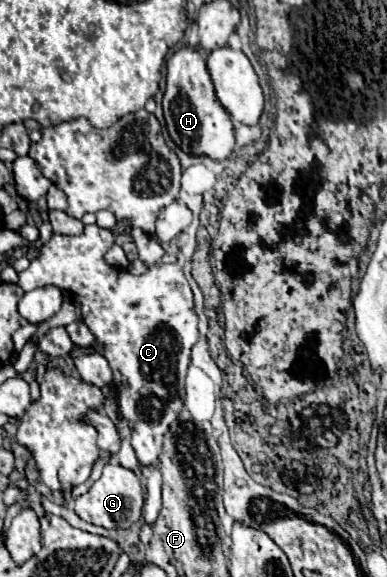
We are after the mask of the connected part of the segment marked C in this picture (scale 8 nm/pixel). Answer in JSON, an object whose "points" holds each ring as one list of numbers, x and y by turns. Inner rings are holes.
{"points":[[126,222,116,224,114,228,98,228,96,224,86,226,84,234,80,236,64,236,64,234,52,234,52,238,40,248,38,256,30,260,30,268,20,272,18,286,24,292,30,292,34,288,42,288,48,284,54,284,66,292,72,294,74,302,82,308,82,320,94,334,96,344,102,348,96,350,80,348,78,352,70,352,72,358,78,358,82,354,100,354,108,360,112,372,114,372,114,384,118,394,118,410,128,420,128,426,132,430,132,448,136,452,136,458,142,466,154,466,158,468,158,456,162,452,162,440,168,432,170,424,178,418,184,398,186,398,186,370,190,366,190,348,198,342,198,316,194,312,194,300,188,280,184,278,184,272,178,264,156,264,148,270,144,276,132,276,126,268,114,268,104,262,104,254,114,246,114,238,120,232,128,232]]}

